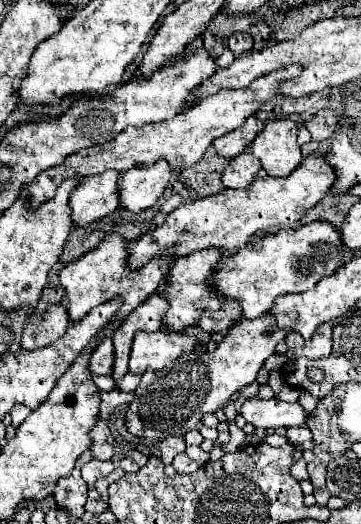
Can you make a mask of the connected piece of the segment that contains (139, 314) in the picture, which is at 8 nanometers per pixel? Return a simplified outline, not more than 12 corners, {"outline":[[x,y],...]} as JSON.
{"outline":[[153,292],[113,332],[113,380],[127,374],[137,330],[157,332],[169,302]]}

